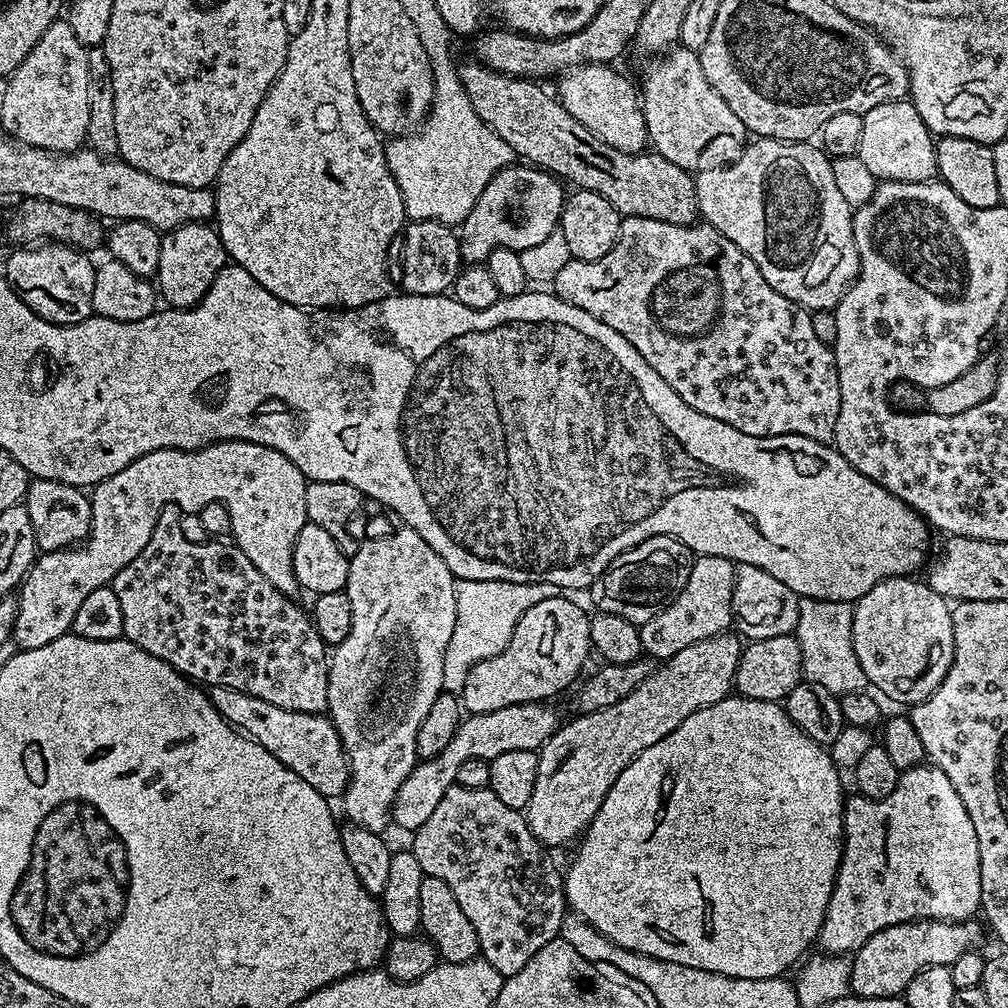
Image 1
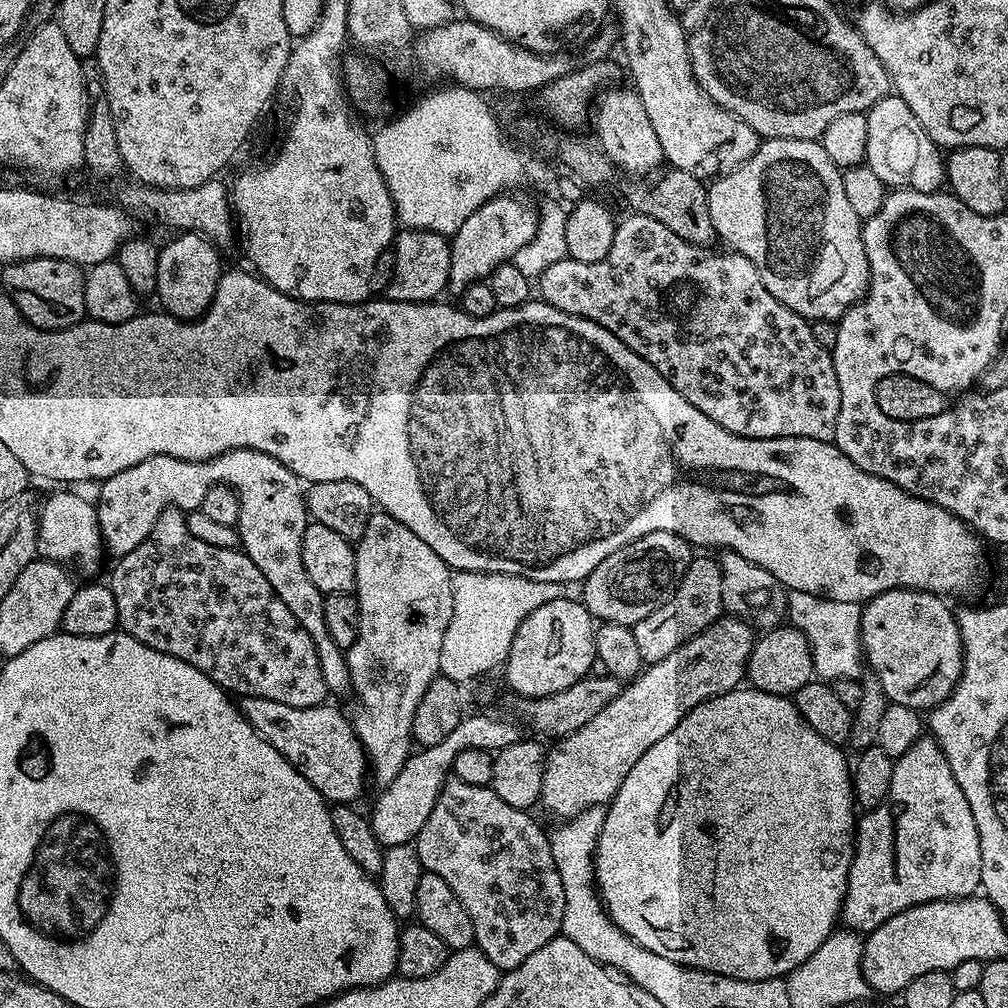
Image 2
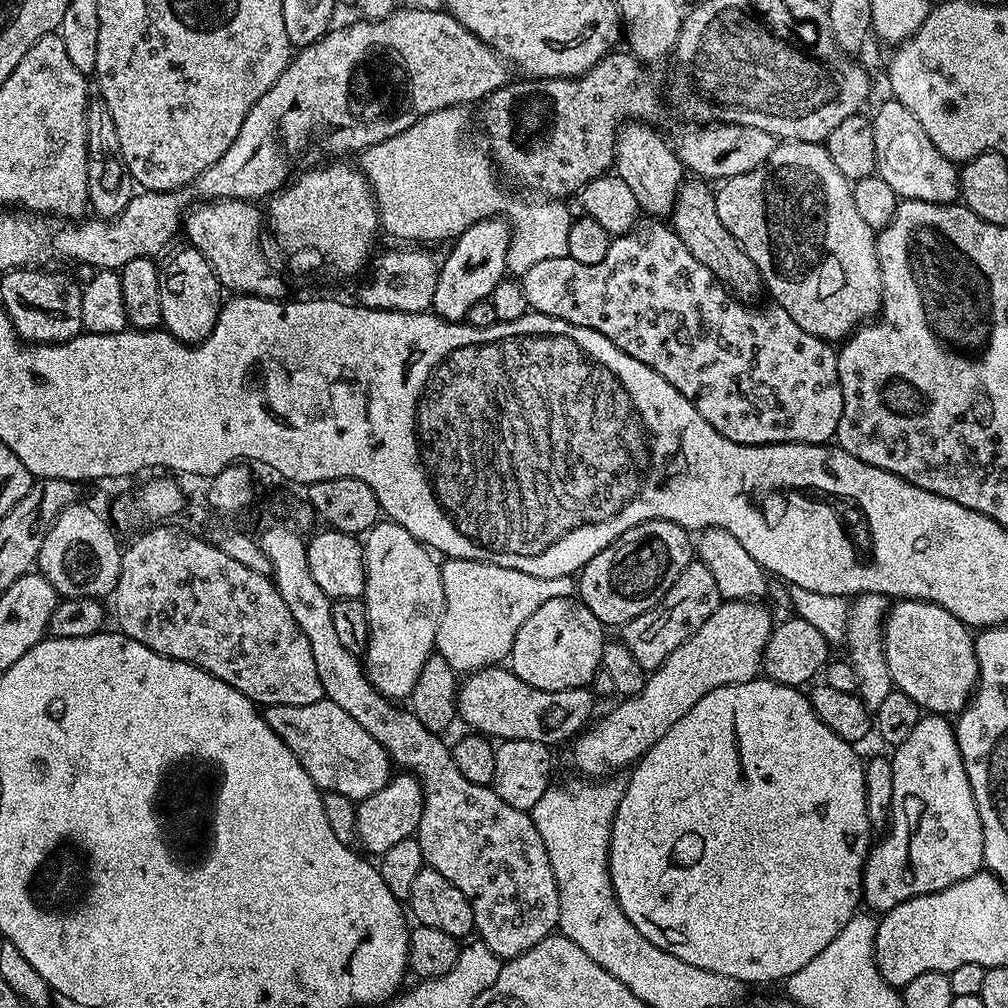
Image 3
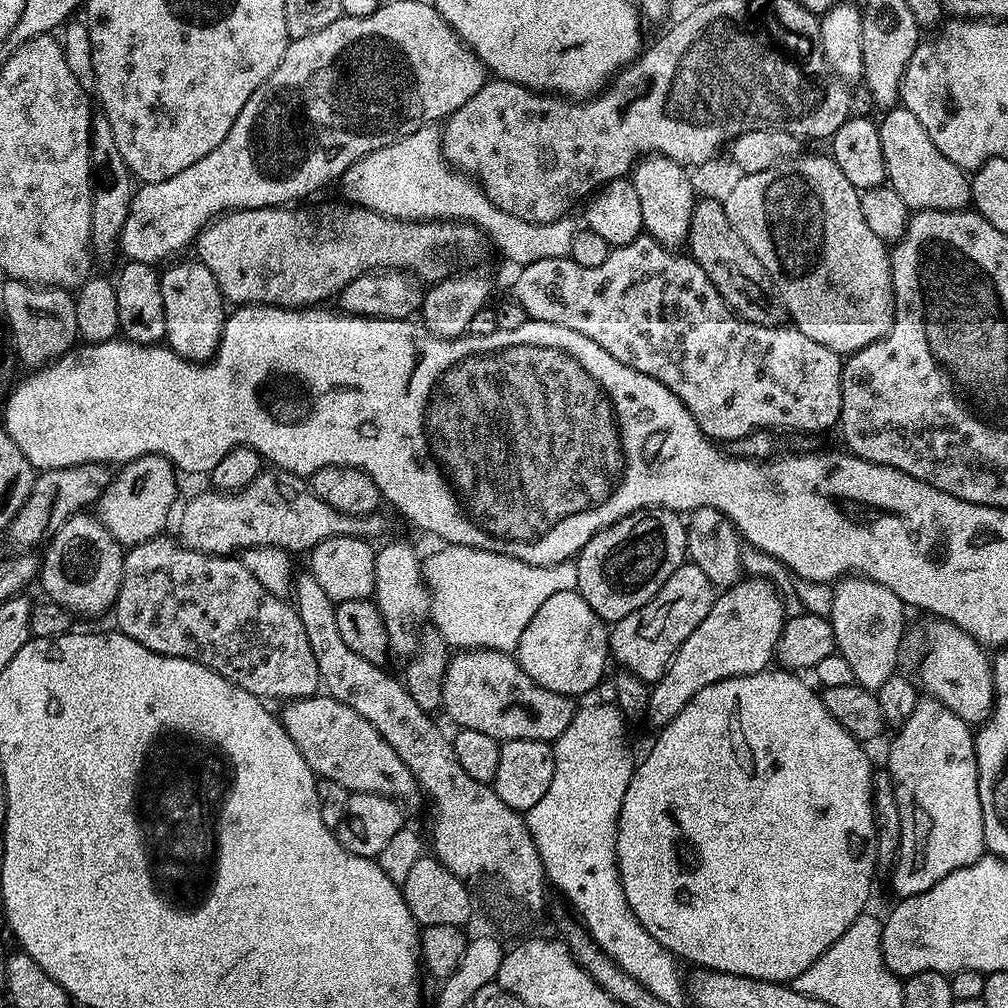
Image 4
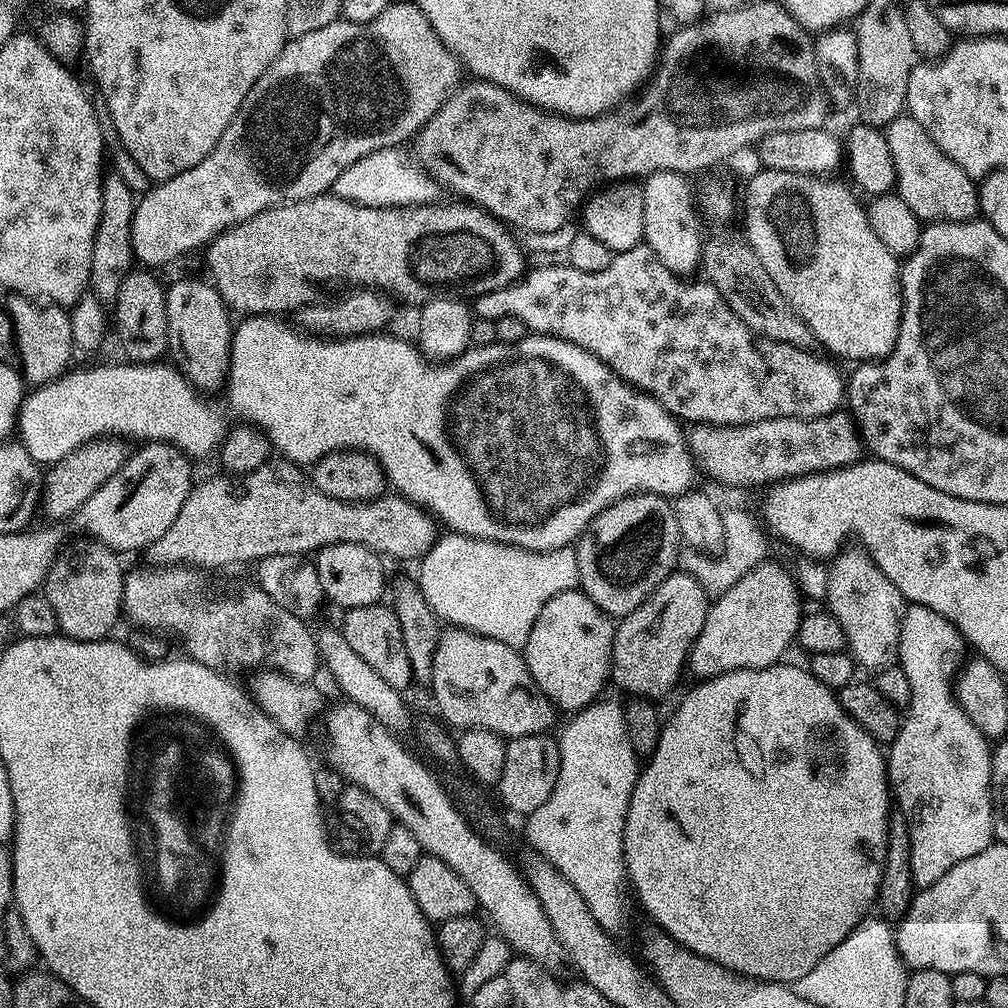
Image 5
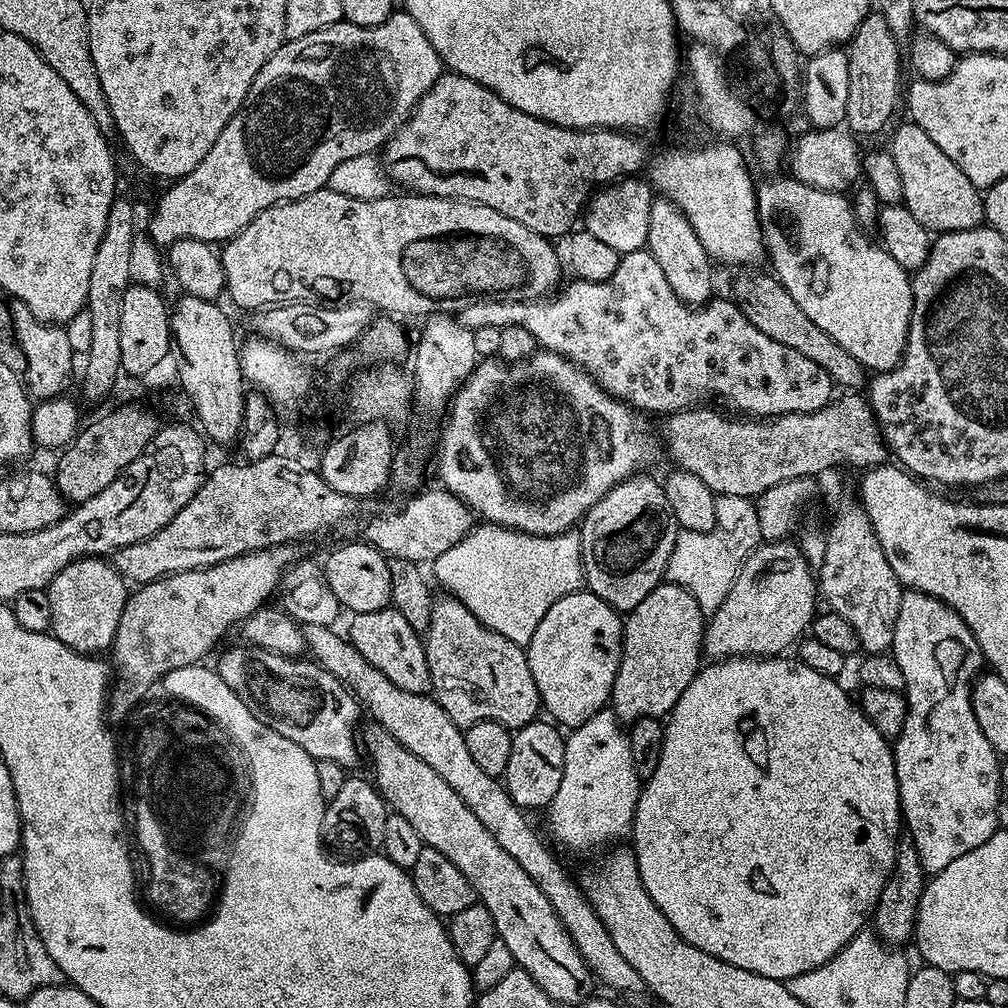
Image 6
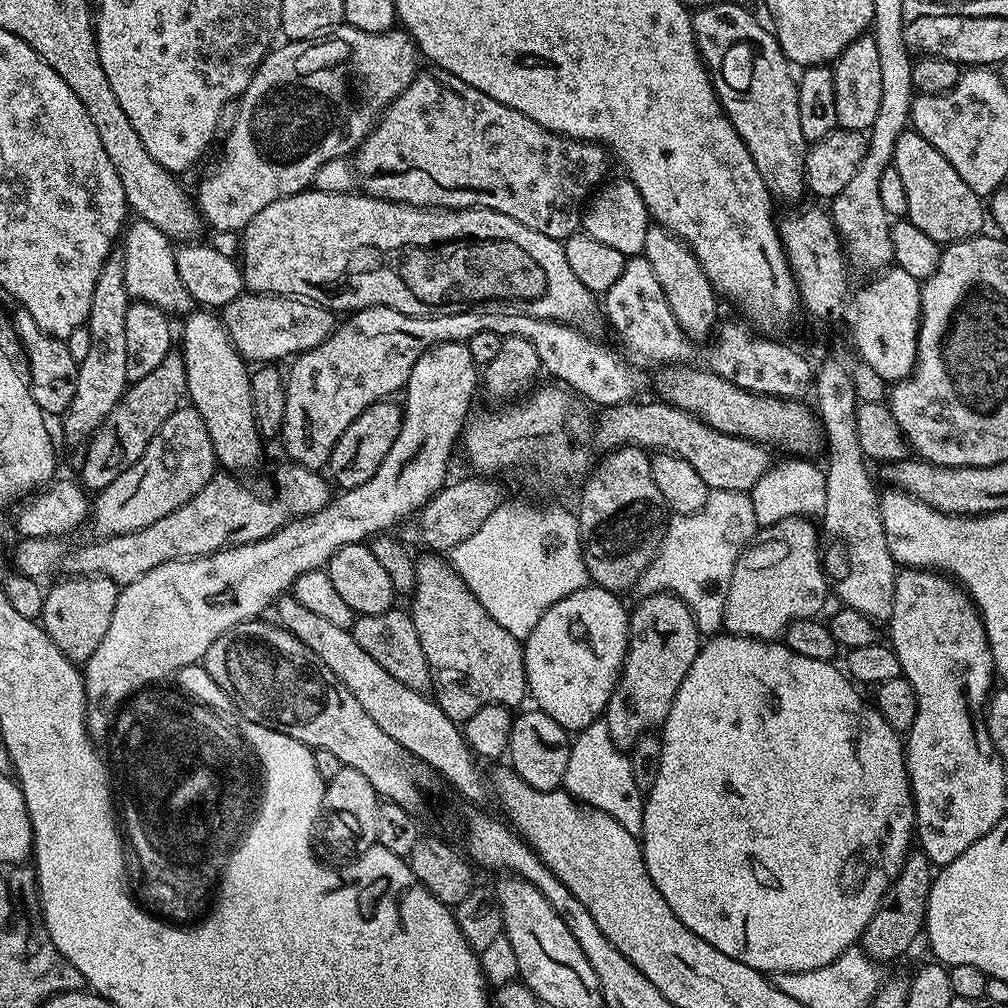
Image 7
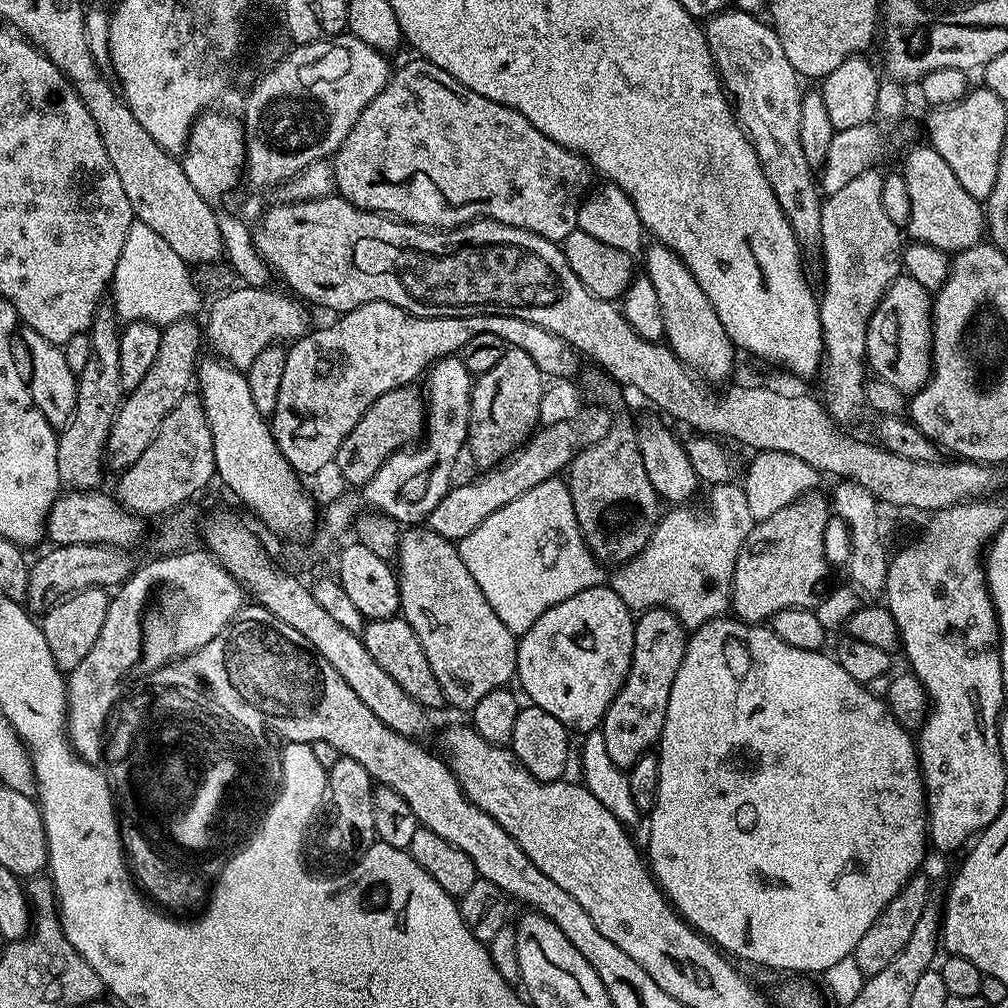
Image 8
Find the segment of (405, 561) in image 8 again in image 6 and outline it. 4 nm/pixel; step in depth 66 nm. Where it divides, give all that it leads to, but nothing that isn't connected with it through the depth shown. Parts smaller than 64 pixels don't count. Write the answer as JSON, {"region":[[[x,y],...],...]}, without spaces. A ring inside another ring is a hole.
{"region":[[[441,595],[432,605],[428,631],[423,633],[426,662],[432,675],[431,695],[450,714],[452,721],[463,730],[471,724],[483,720],[493,720],[510,730],[526,726],[531,720],[541,715],[542,705],[538,686],[534,686],[534,674],[530,674],[527,651],[521,645],[510,642],[510,638],[502,638],[494,630],[490,630],[466,606],[454,596]]]}

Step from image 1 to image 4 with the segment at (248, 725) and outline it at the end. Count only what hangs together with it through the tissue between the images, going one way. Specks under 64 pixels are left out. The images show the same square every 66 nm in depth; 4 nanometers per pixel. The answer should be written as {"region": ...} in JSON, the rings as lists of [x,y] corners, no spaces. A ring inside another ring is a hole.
{"region":[[[317,694],[308,696],[305,700],[285,703],[283,708],[284,713],[279,713],[278,716],[280,723],[283,724],[286,734],[290,734],[294,746],[298,746],[298,754],[306,758],[306,766],[310,766],[310,770],[316,773],[319,779],[338,782],[338,786],[346,786],[349,793],[369,792],[379,796],[391,796],[397,802],[405,802],[404,800],[410,799],[418,792],[414,774],[410,772],[406,762],[398,758],[394,746],[390,746],[390,742],[386,742],[386,738],[382,738],[378,730],[374,730],[374,726],[366,722],[366,718],[362,718],[362,714],[350,710],[350,706],[327,694]]]}

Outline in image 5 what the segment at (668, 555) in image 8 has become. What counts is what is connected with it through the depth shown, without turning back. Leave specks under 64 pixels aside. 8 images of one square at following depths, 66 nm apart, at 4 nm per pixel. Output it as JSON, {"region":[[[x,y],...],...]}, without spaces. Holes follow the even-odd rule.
{"region":[[[734,508],[724,512],[723,534],[724,542],[721,553],[712,555],[695,550],[686,550],[681,553],[680,557],[681,569],[690,573],[712,598],[725,593],[744,574],[752,570],[754,566],[761,564],[770,554],[766,540],[768,536],[763,525],[757,517],[755,519],[746,510]]]}

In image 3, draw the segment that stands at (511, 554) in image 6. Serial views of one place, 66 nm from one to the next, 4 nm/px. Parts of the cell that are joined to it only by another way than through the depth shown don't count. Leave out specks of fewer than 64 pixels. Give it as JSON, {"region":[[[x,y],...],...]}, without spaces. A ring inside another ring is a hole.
{"region":[[[445,559],[440,564],[442,574],[442,590],[444,591],[444,613],[438,626],[435,651],[458,674],[477,672],[480,668],[490,668],[507,661],[512,655],[514,638],[518,630],[522,630],[522,622],[534,614],[550,598],[575,597],[578,584],[572,576],[558,578],[534,578],[534,574],[522,574],[522,570],[510,570],[506,566],[498,566],[481,560]]]}

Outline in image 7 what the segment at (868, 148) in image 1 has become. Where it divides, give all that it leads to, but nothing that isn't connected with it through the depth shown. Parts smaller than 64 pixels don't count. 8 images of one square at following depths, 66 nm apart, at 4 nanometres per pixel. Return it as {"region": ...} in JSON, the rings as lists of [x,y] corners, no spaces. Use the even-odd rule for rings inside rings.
{"region":[[[906,130],[894,146],[892,162],[902,183],[906,185],[906,219],[918,226],[922,234],[934,238],[938,245],[947,246],[981,235],[985,231],[985,201],[974,194],[974,190],[966,186],[966,182],[962,182],[958,170],[954,170],[954,166],[950,166],[950,162],[946,162],[946,158],[942,158],[942,154],[938,154],[938,150],[930,146],[930,142],[926,142],[926,138],[922,138],[914,130]]]}

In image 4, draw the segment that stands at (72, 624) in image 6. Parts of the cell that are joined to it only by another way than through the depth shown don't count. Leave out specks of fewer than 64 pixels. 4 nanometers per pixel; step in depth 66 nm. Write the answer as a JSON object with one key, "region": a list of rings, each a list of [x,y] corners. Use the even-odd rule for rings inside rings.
{"region":[[[83,511],[71,516],[52,535],[52,539],[47,541],[44,550],[44,560],[42,556],[38,564],[38,584],[44,587],[44,592],[48,595],[45,597],[51,603],[62,606],[76,618],[80,618],[80,616],[100,616],[103,612],[111,613],[113,611],[118,598],[118,590],[122,586],[125,549],[101,526],[95,515]]]}

